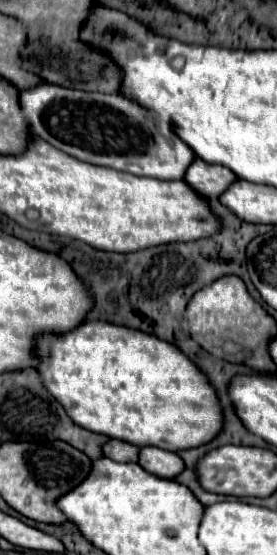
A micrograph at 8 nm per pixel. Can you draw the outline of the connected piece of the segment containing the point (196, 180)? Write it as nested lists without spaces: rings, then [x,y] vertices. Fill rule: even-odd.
[[[197,159],[187,169],[185,181],[203,197],[217,199],[237,177],[229,169],[223,169],[223,165],[207,165],[203,159]]]

